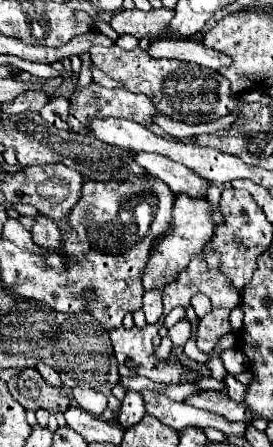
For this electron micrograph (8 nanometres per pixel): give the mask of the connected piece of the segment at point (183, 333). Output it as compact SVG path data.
M183 317L179 323L175 323L171 329L169 329L169 337L175 345L181 345L189 339L189 331L191 331L191 323L187 317Z

